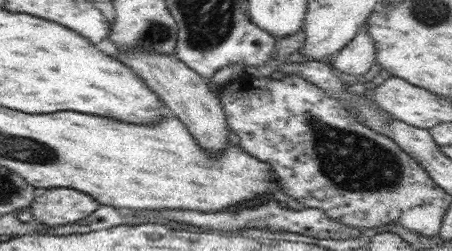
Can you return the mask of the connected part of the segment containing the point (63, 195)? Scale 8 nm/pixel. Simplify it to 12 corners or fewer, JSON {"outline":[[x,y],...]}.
{"outline":[[73,188],[35,196],[33,216],[47,226],[87,218],[97,200]]}

